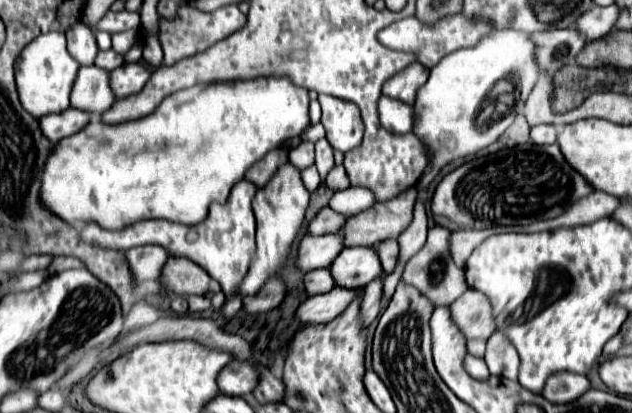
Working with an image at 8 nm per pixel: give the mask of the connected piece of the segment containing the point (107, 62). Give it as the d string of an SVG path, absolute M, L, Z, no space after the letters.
M107 50L107 52L99 52L97 58L95 58L95 66L99 68L105 68L105 70L115 70L119 66L125 64L125 58L121 54L117 54L115 50Z

